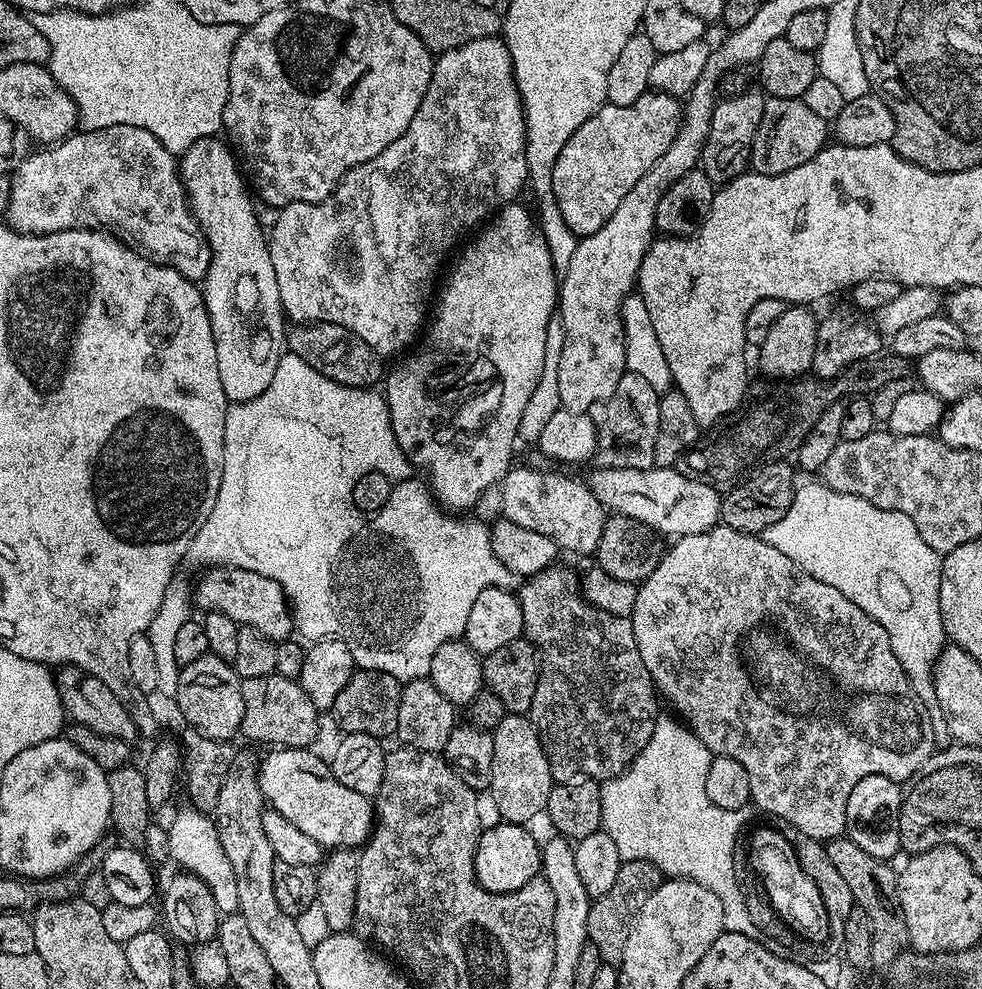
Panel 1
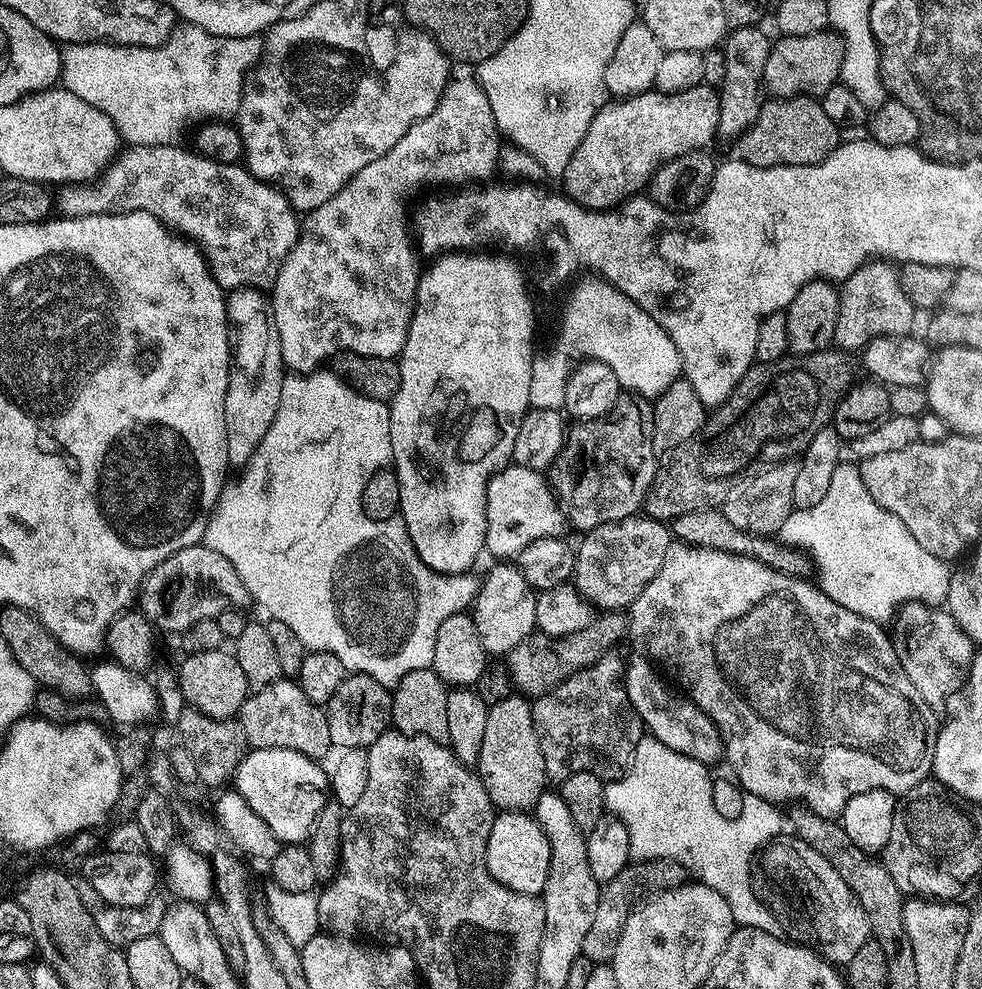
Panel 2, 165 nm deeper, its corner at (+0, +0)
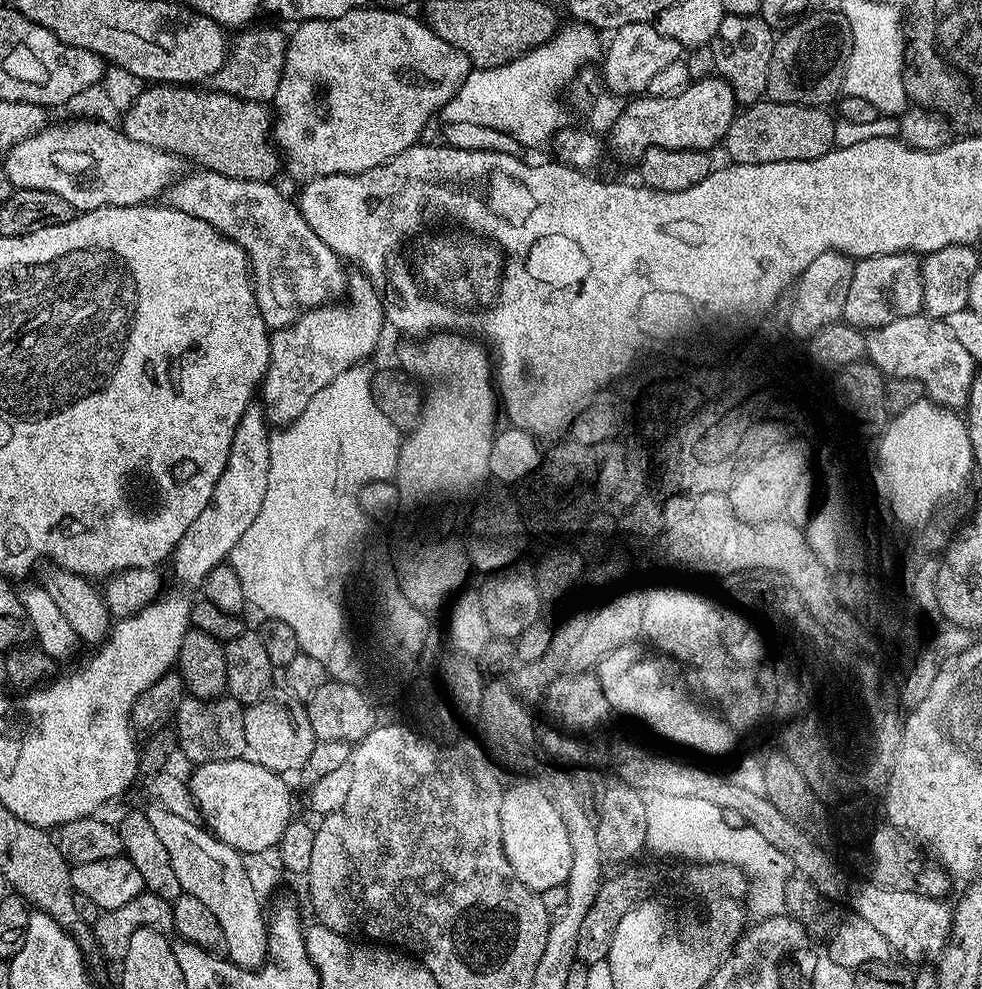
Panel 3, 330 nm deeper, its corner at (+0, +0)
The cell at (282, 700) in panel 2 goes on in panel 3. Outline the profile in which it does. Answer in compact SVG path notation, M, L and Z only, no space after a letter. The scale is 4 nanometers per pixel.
M269 694L245 707L244 721L247 755L263 768L281 774L299 773L308 763L310 750L314 750L317 738L310 726L307 707L301 701L287 694Z

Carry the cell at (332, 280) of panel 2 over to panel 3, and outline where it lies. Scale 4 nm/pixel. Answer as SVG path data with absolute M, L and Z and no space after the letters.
M371 295L368 296L354 301L353 304L346 305L345 308L336 308L340 306L309 308L301 312L300 317L292 324L275 329L271 333L268 345L270 350L268 372L264 376L262 385L262 396L264 392L262 413L264 420L269 425L280 424L279 426L287 426L293 424L298 418L298 414L302 414L302 410L310 402L310 398L314 394L318 394L318 390L322 390L322 386L326 386L331 382L344 368L367 361L367 356L375 350L376 343L380 340L380 331L386 328L384 309Z

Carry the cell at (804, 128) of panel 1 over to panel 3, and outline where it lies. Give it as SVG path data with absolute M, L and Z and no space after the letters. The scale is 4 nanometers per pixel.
M761 98L756 103L737 111L730 130L726 130L722 148L728 151L727 159L733 164L765 164L822 158L827 152L832 151L837 143L837 121L834 116L832 121L828 111L829 109L824 106L811 108Z

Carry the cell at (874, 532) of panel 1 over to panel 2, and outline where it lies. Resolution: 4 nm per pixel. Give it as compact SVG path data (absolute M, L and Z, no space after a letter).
M855 463L839 464L830 477L830 486L822 502L810 506L810 510L794 510L790 518L782 522L778 536L784 543L799 546L808 553L818 576L820 572L820 591L838 602L838 606L846 606L846 610L854 610L854 614L862 614L867 620L891 621L896 609L912 600L940 606L948 599L949 565L934 558L930 550L922 550L922 546L914 542L914 534L910 534L894 514L882 510L882 506L870 498L870 490L866 490L866 482L862 482L862 474Z

